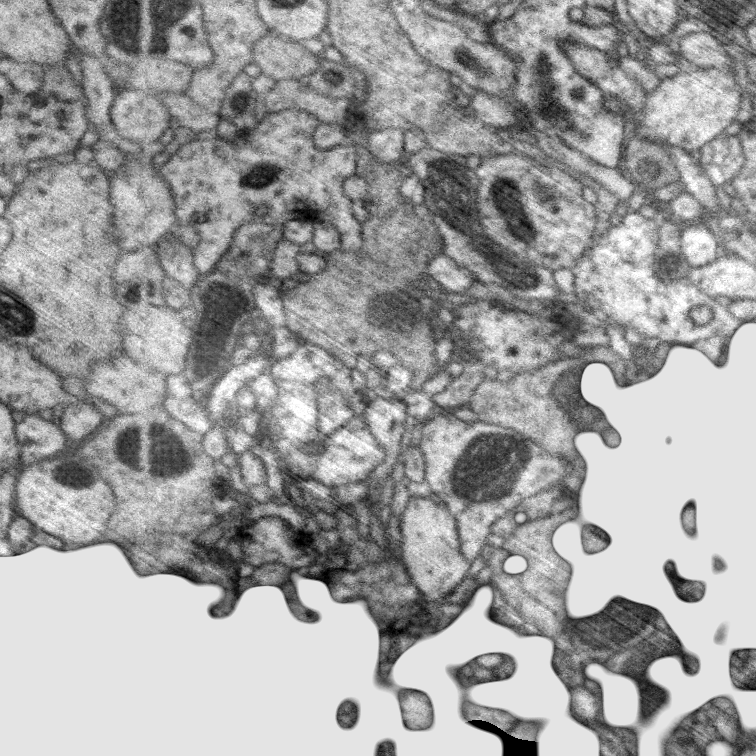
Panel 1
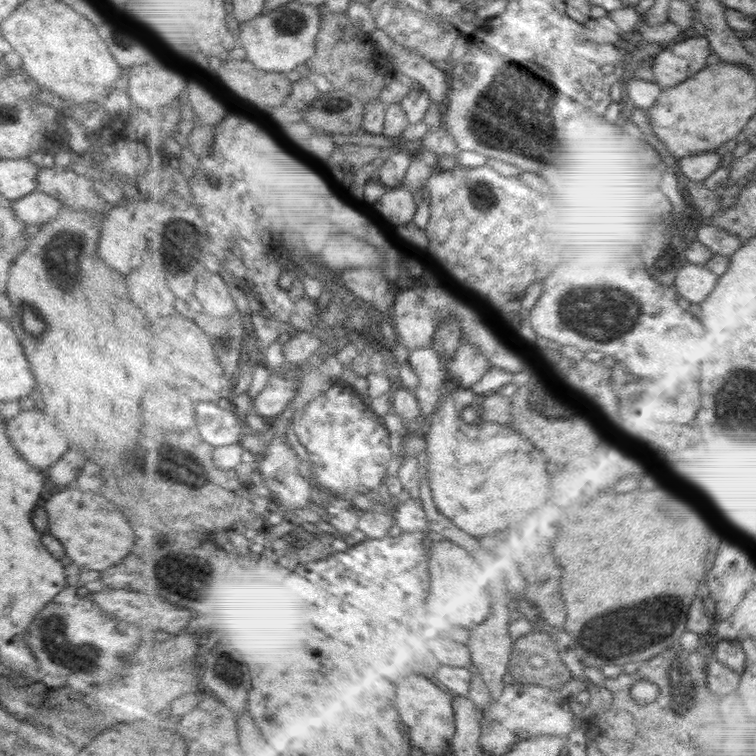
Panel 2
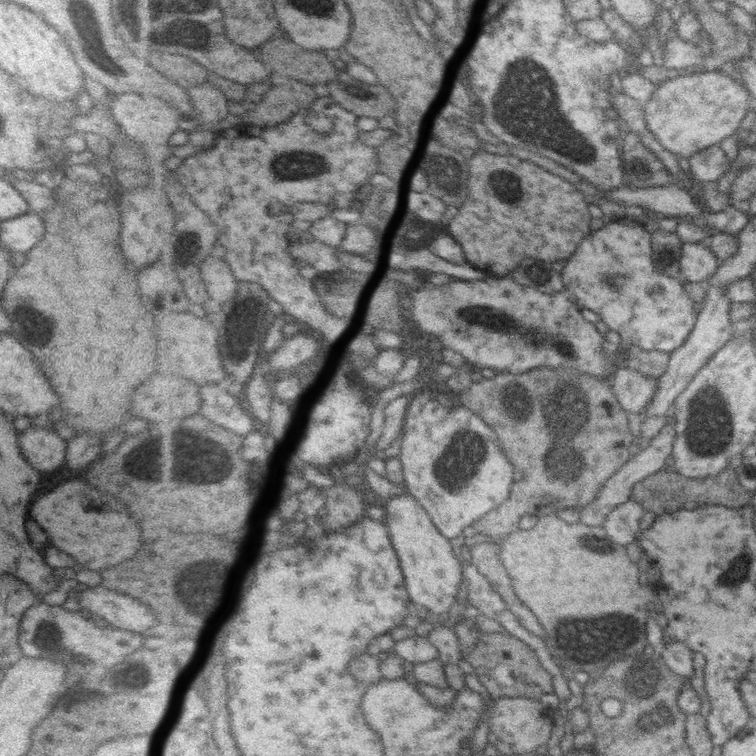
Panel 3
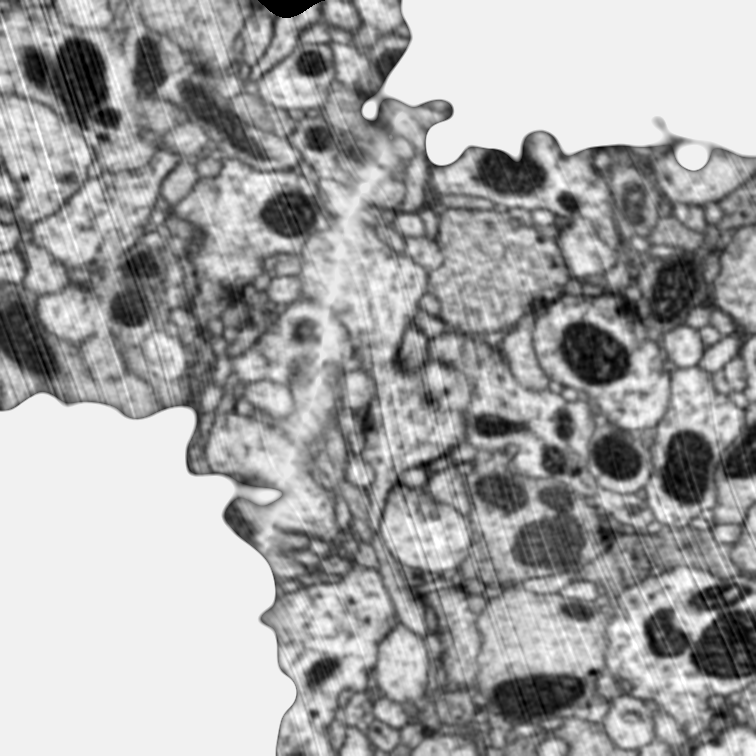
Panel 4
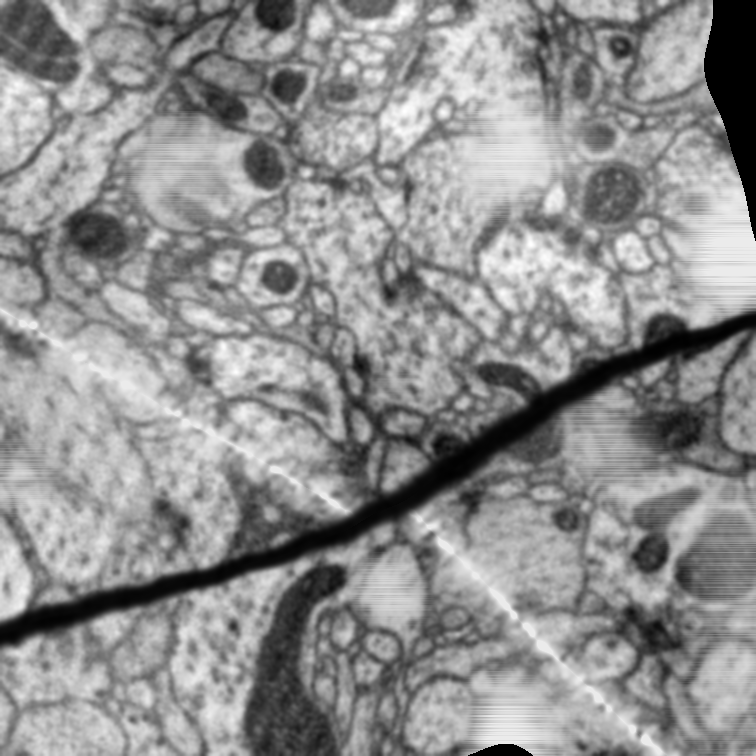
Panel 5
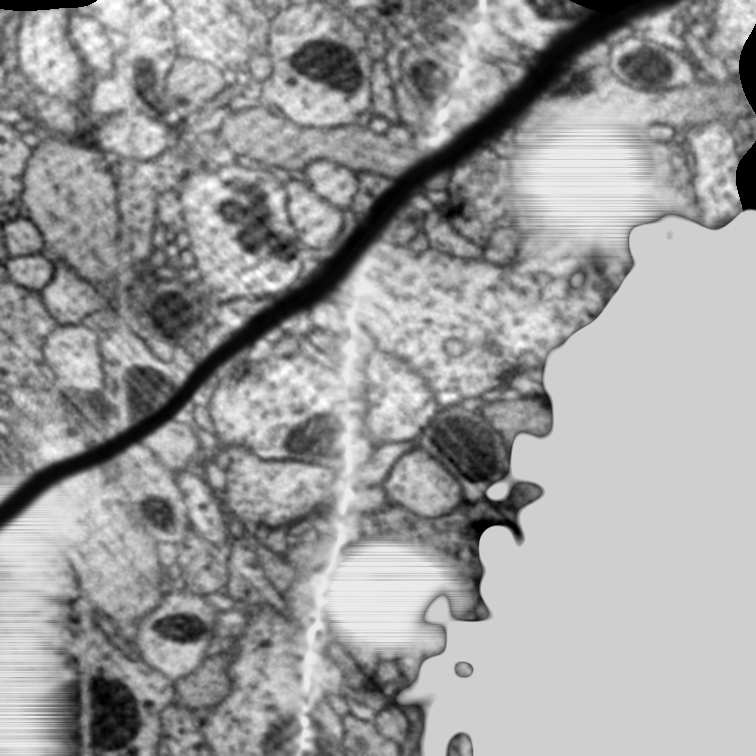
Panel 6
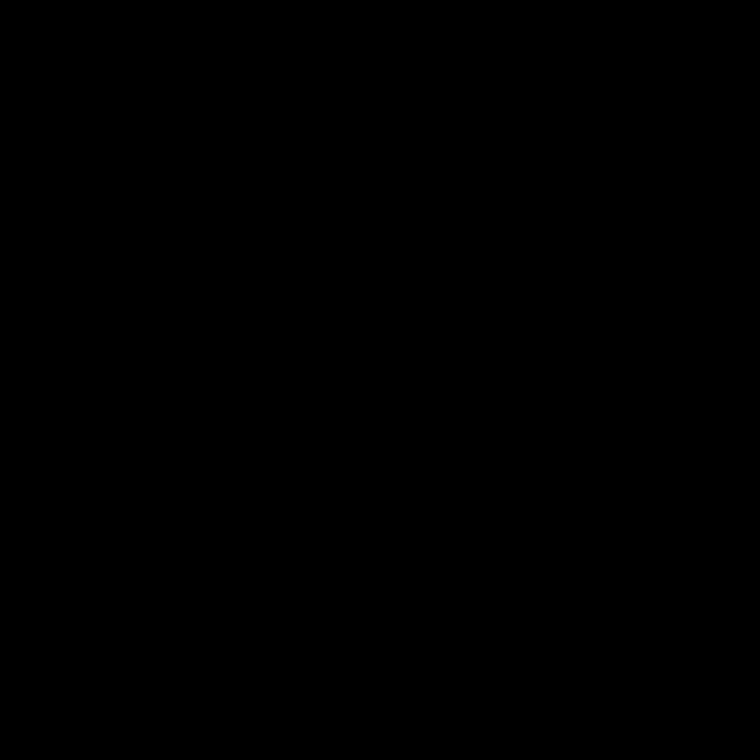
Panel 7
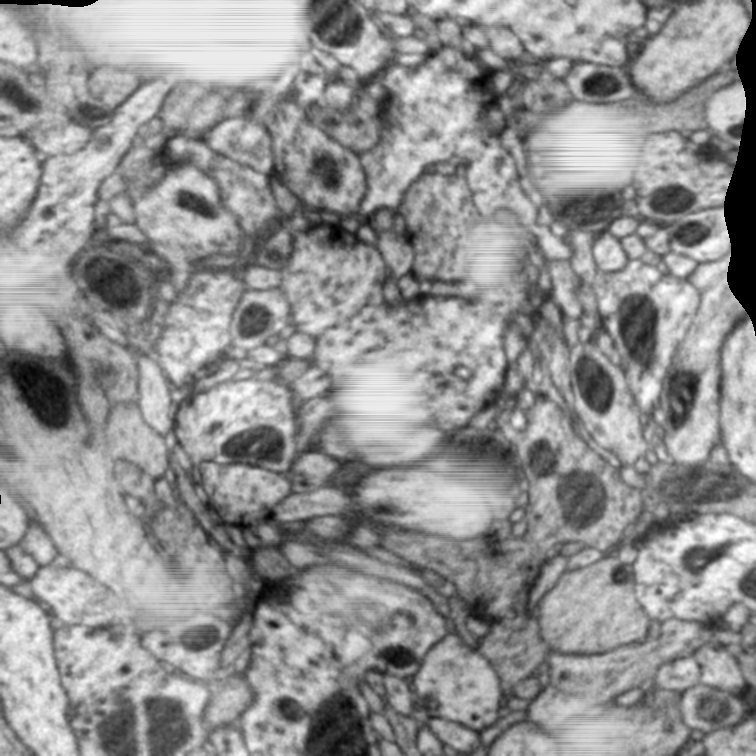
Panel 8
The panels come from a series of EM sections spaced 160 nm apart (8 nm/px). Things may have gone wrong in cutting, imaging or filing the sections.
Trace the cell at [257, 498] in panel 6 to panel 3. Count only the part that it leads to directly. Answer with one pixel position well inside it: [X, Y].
[324, 407]

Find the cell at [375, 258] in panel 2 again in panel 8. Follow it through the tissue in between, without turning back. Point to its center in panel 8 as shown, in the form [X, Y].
[263, 316]

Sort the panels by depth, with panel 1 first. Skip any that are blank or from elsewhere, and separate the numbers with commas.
1, 3, 2, 4, 5, 8, 6

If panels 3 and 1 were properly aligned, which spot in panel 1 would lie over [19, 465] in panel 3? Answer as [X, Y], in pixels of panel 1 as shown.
[15, 450]

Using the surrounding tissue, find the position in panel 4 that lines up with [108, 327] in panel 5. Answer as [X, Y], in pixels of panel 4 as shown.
[145, 392]

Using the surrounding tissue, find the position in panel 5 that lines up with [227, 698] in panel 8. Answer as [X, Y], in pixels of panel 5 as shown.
[169, 635]

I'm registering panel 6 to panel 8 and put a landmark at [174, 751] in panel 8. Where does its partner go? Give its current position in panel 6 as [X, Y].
[116, 735]

